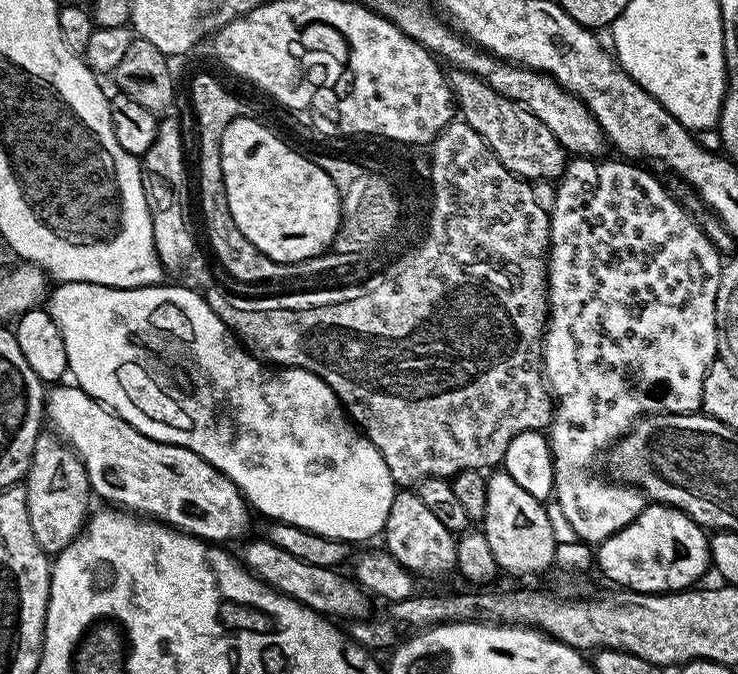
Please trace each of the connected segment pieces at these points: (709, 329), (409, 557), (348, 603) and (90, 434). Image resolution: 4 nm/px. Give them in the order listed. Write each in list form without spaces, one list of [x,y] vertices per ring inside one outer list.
[[[572,158],[567,161],[567,168],[563,176],[560,177],[556,187],[556,197],[554,198],[554,206],[550,213],[552,221],[552,229],[550,230],[550,242],[552,243],[548,248],[548,322],[544,329],[544,342],[542,345],[542,371],[544,379],[554,397],[555,408],[552,414],[552,423],[546,429],[546,435],[549,444],[549,450],[552,451],[553,456],[553,474],[555,476],[555,491],[554,496],[562,506],[562,511],[566,514],[566,519],[576,531],[577,541],[592,544],[591,546],[598,546],[606,538],[610,538],[618,530],[622,530],[628,524],[634,522],[634,518],[638,518],[638,514],[646,507],[646,497],[639,488],[634,488],[619,482],[607,482],[603,484],[600,480],[595,480],[592,477],[592,471],[596,468],[596,459],[609,451],[611,445],[615,444],[621,436],[627,436],[632,431],[633,424],[637,420],[646,417],[654,416],[662,412],[669,412],[670,414],[682,414],[683,412],[689,414],[696,414],[701,411],[700,403],[702,402],[702,382],[706,378],[708,368],[712,361],[717,359],[718,353],[716,350],[716,299],[718,298],[718,282],[720,281],[720,269],[722,267],[722,256],[718,251],[712,239],[709,238],[703,227],[699,223],[688,217],[688,212],[651,176],[648,172],[643,172],[643,167],[637,166],[632,162],[625,162],[623,159],[615,158],[616,160],[608,160],[609,158]]]
[[[397,491],[394,502],[390,506],[390,514],[384,523],[382,533],[383,547],[394,557],[407,572],[415,574],[417,577],[423,576],[444,576],[450,573],[456,566],[456,536],[446,526],[442,526],[437,516],[431,512],[430,506],[424,505],[422,498],[416,496],[415,491]]]
[[[267,538],[252,539],[245,539],[239,545],[241,548],[240,552],[238,551],[238,559],[248,569],[250,575],[258,577],[275,592],[286,594],[302,602],[302,606],[329,618],[342,616],[345,619],[343,621],[346,622],[365,619],[373,611],[373,601],[351,575],[343,576],[343,571],[326,566],[310,566],[310,562],[302,562],[294,558],[294,554],[282,550],[282,546],[274,546],[274,542],[270,542]]]
[[[68,382],[47,389],[46,420],[49,425],[52,423],[51,431],[59,436],[84,464],[93,493],[97,497],[109,500],[112,503],[109,505],[145,518],[159,520],[161,524],[197,536],[199,540],[228,542],[224,540],[237,539],[236,541],[239,541],[249,535],[248,527],[252,524],[253,513],[240,488],[234,486],[234,482],[230,482],[226,474],[210,466],[210,462],[194,454],[194,450],[146,438],[146,434],[134,430],[134,426],[130,426],[121,416],[117,416],[111,408],[105,408],[93,396]]]

